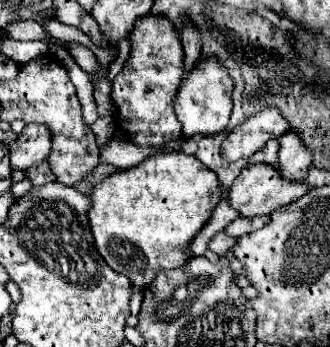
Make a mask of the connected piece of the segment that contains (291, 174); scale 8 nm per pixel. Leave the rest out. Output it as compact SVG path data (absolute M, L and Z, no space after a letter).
M288 130L284 136L280 136L278 166L286 178L304 180L310 164L312 164L312 152L304 146L302 138L294 130Z

